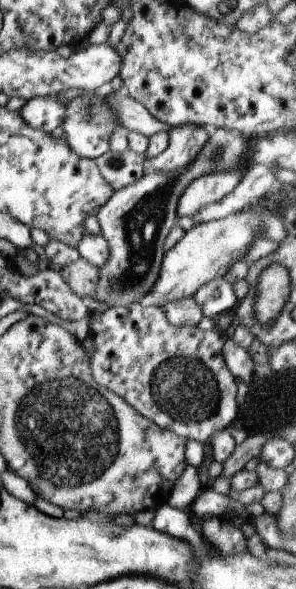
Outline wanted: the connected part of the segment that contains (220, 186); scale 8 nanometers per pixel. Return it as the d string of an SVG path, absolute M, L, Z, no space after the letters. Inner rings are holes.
M245 169L215 172L195 179L182 192L177 203L177 217L195 217L203 207L224 199L242 179Z

